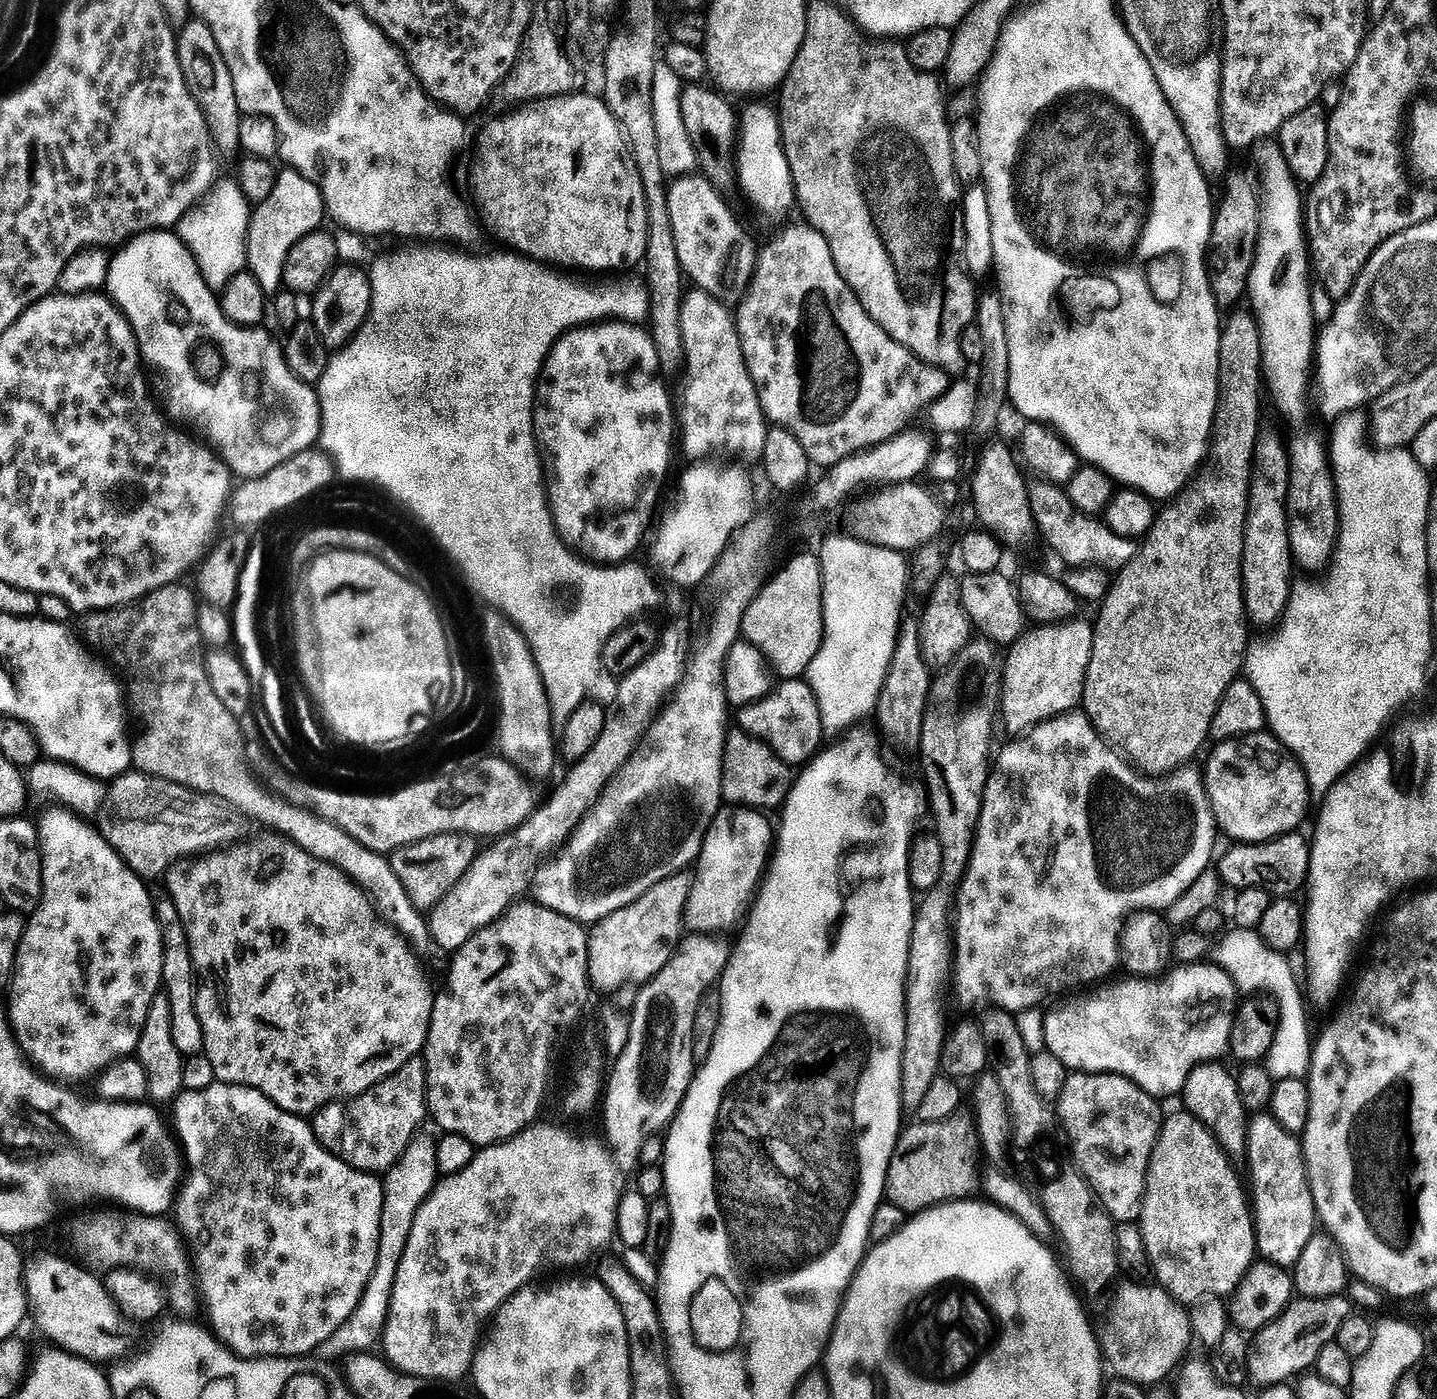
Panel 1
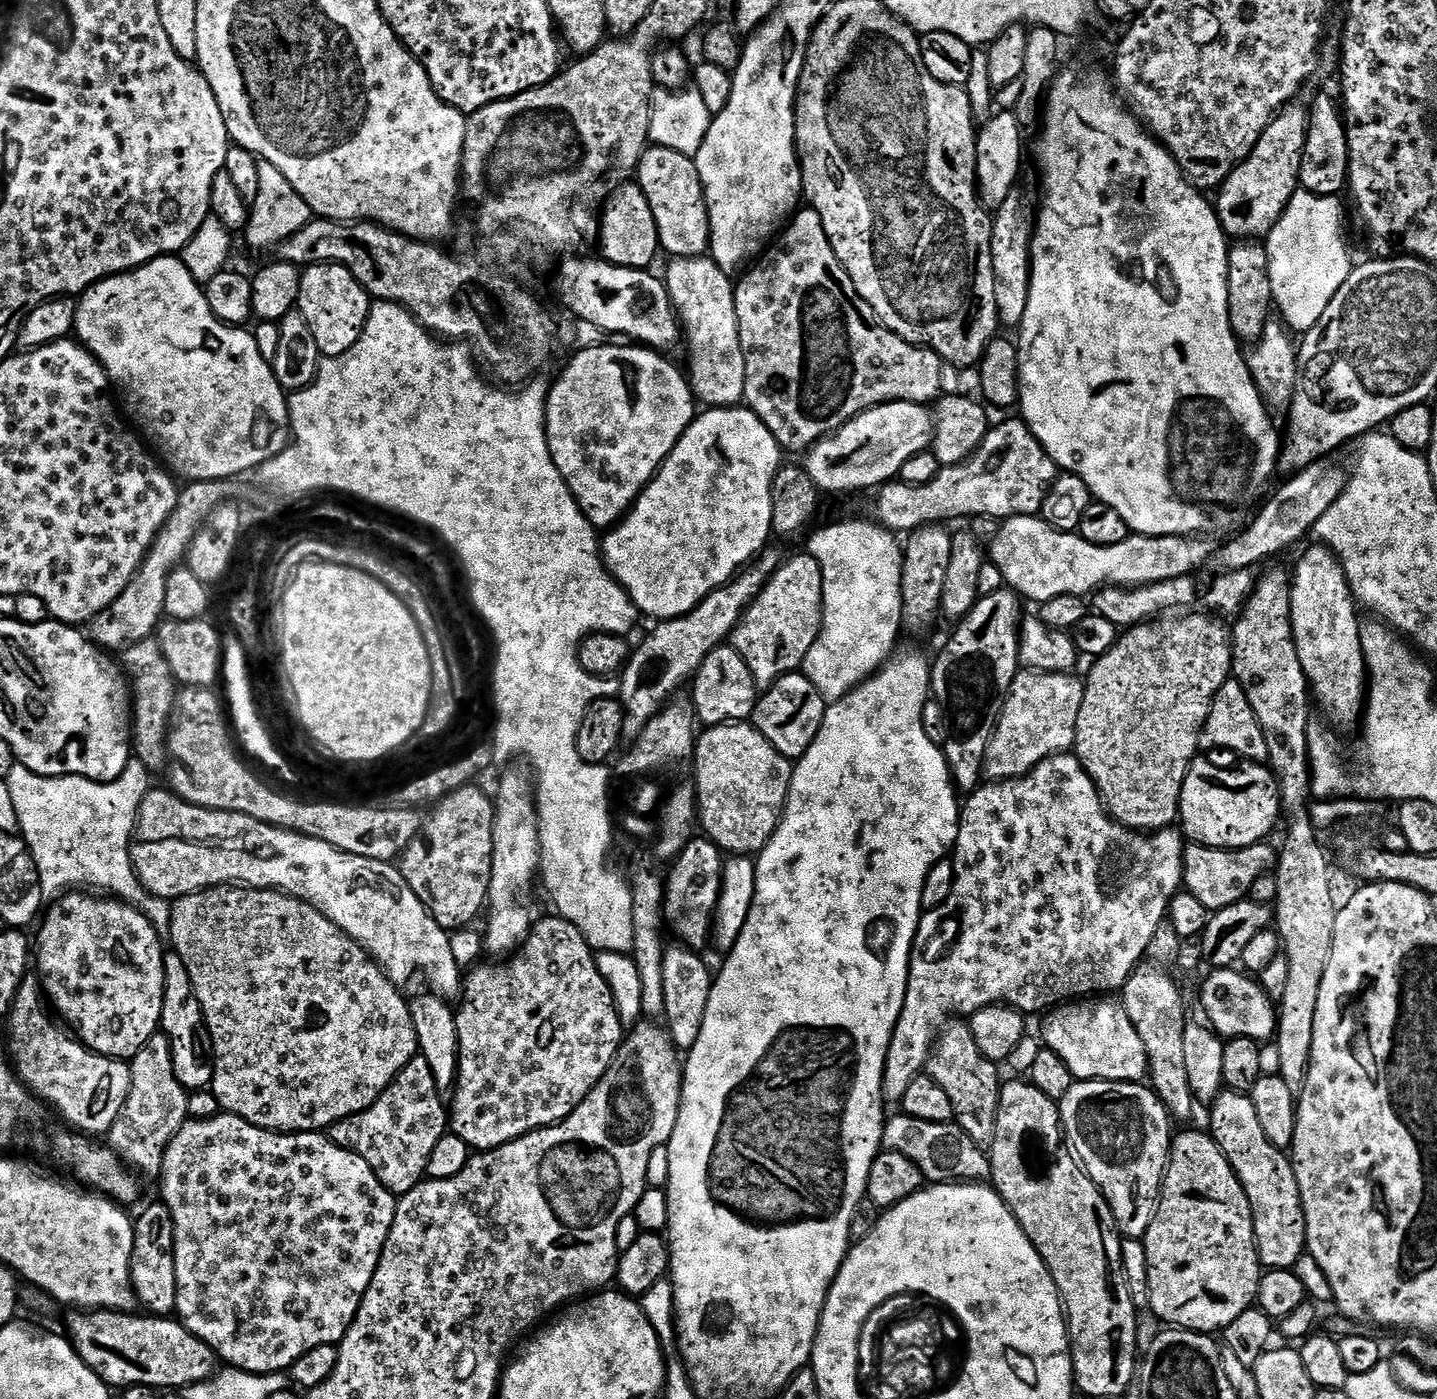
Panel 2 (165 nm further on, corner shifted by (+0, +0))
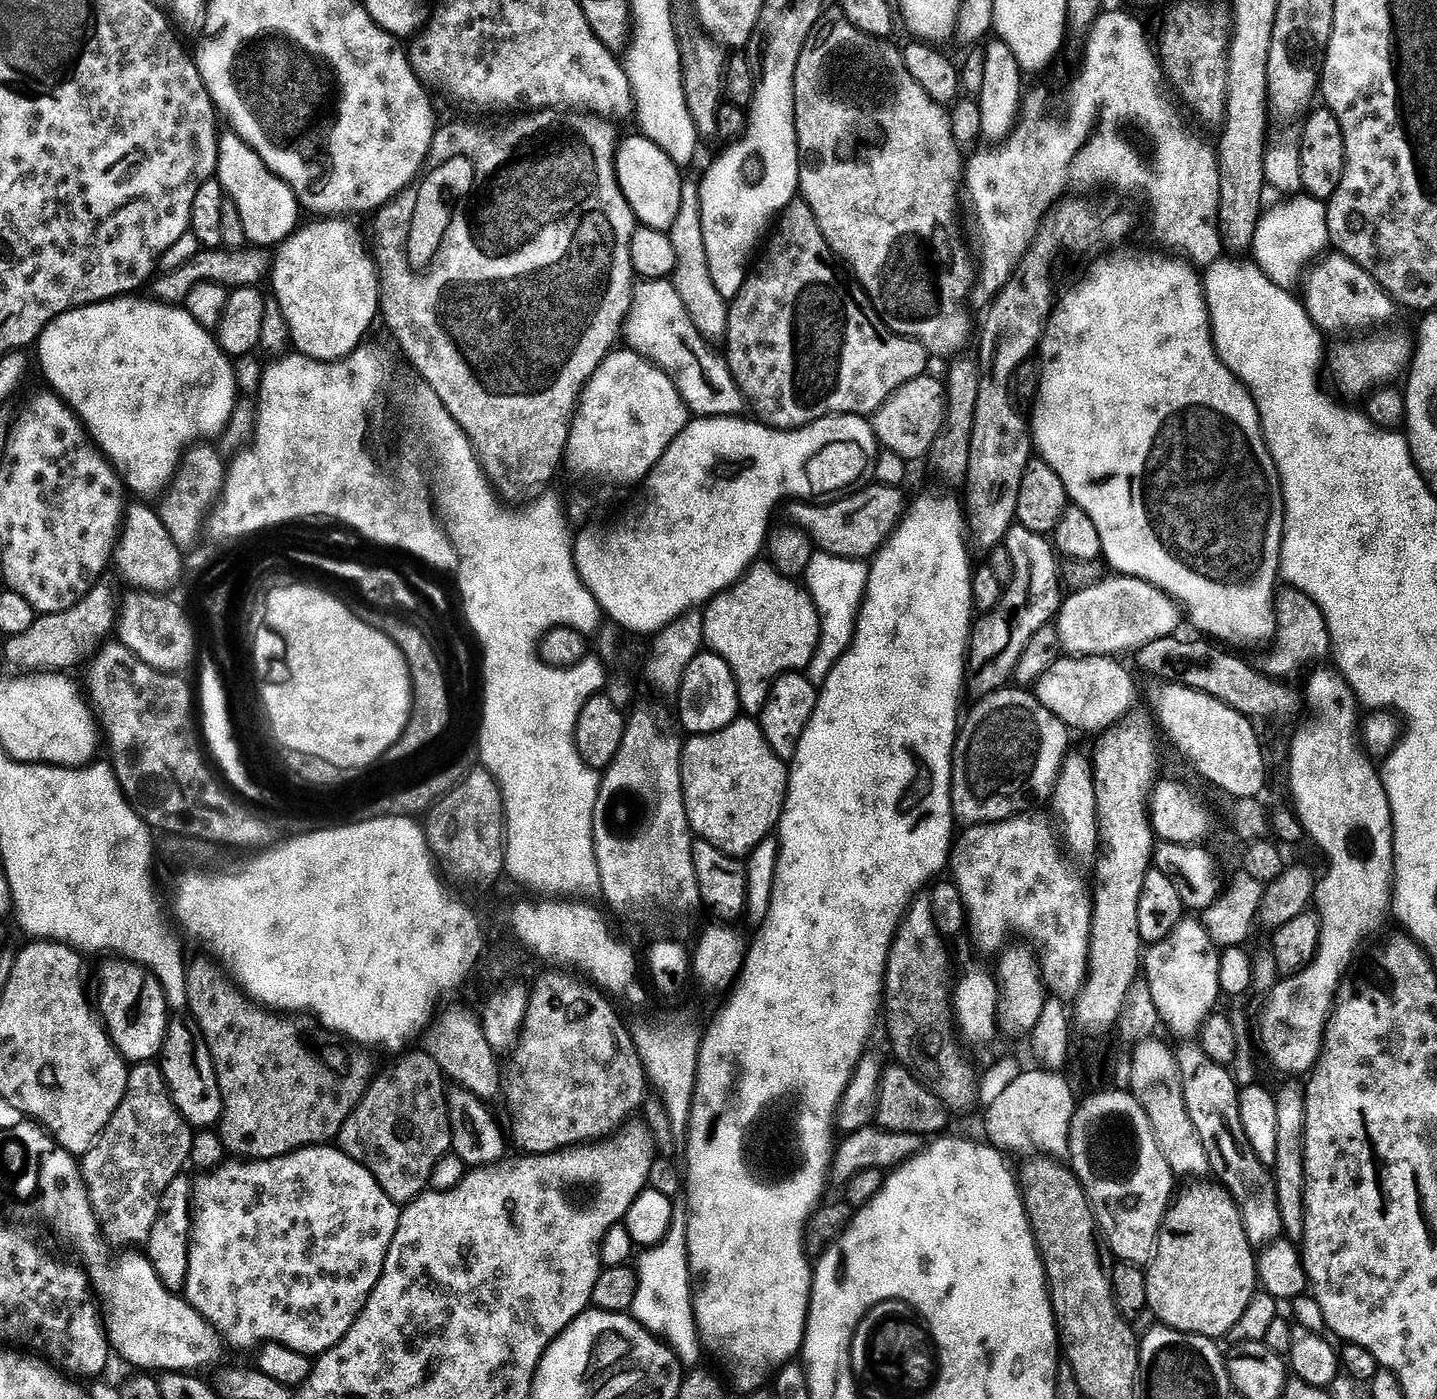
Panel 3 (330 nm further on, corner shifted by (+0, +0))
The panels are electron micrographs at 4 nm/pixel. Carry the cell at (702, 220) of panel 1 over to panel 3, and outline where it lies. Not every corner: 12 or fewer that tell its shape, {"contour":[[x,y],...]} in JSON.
{"contour":[[642,134],[619,141],[617,180],[643,227],[671,233],[682,169]]}

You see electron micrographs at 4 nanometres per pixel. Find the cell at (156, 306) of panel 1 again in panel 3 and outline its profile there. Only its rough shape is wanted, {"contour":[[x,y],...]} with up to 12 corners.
{"contour":[[129,294],[38,341],[127,491],[160,498],[236,412],[233,357]]}

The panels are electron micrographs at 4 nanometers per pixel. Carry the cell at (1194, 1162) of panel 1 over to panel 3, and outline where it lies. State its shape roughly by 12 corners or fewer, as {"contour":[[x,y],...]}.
{"contour":[[1193,1183],[1146,1268],[1163,1327],[1224,1338],[1258,1291],[1236,1199]]}

